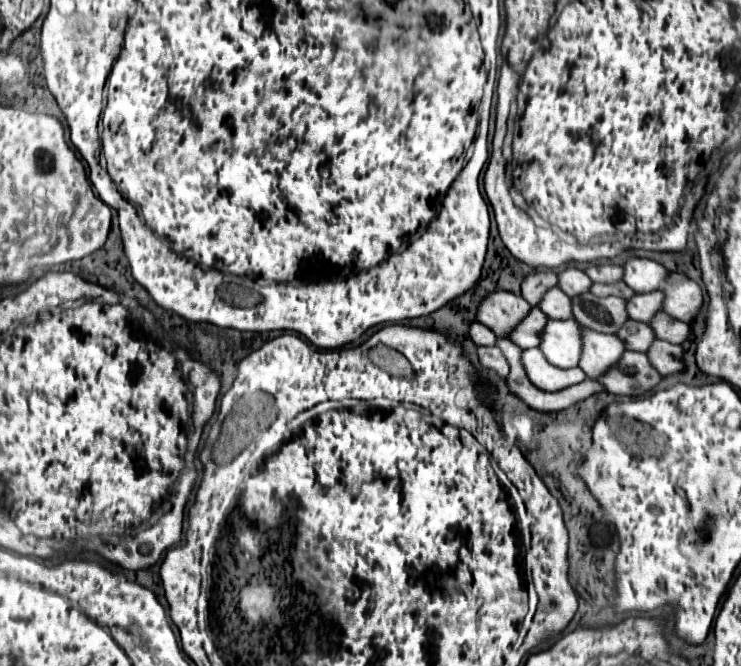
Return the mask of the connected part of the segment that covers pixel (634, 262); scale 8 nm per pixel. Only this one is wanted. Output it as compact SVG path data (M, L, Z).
M628 258L624 262L624 282L634 290L634 292L648 292L648 290L658 290L660 288L660 278L668 274L664 266L658 262L646 260L646 258Z

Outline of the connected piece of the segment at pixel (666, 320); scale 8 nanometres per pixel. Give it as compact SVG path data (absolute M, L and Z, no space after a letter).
M658 312L654 314L652 322L650 322L650 328L654 330L654 336L658 340L666 340L670 344L682 344L686 338L688 338L688 332L690 332L690 326L664 314L664 312Z

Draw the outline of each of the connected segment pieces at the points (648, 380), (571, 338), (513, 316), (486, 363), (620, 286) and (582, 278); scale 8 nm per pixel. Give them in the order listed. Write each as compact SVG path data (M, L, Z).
M626 350L614 366L610 366L604 374L600 374L600 378L594 380L612 394L640 396L652 390L660 382L660 378L662 376L650 366L646 354Z
M548 320L540 346L542 354L558 368L574 368L580 360L580 328L576 320Z
M496 290L486 294L482 302L478 304L476 320L484 326L488 326L498 338L506 338L510 326L516 326L524 314L528 314L530 306L524 302L522 296L506 292L506 290Z
M496 346L478 348L478 360L480 360L482 368L492 370L494 374L498 374L498 378L506 378L506 374L508 374L508 362L500 354L500 350L496 350Z
M620 280L620 282L614 282L614 284L598 284L594 282L590 286L590 292L596 294L596 296L620 296L620 298L630 298L632 290Z
M564 268L562 272L558 272L558 288L568 296L588 292L590 284L592 280L588 280L588 276L578 268Z

